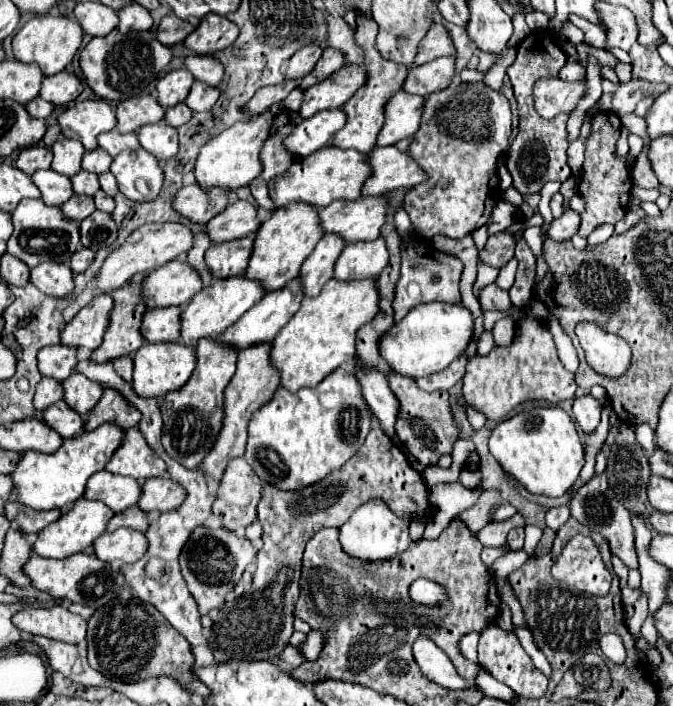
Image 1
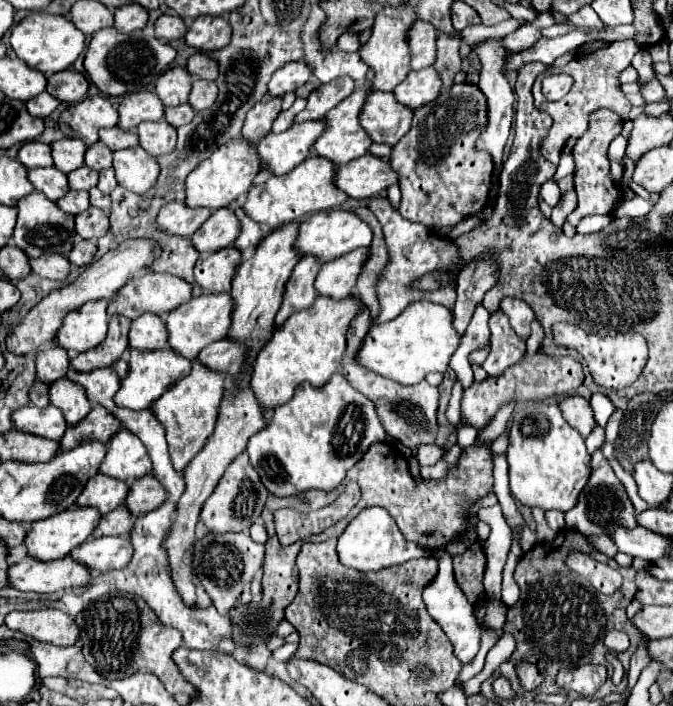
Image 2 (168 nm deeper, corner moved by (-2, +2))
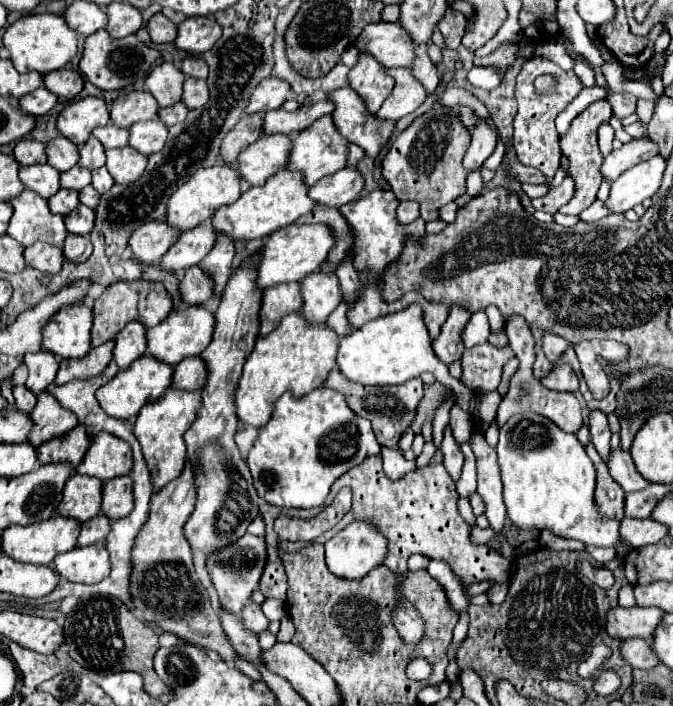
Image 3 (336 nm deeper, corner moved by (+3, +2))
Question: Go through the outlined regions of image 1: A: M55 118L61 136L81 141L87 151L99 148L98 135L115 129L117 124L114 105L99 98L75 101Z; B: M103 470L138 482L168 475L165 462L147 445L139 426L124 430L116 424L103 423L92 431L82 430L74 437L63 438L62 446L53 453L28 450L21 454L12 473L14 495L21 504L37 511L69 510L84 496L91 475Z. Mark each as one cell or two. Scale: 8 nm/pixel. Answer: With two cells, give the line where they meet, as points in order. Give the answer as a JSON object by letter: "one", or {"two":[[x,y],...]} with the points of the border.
{"A":"one","B":{"two":[[126,430],[121,443],[105,464],[105,469]]}}

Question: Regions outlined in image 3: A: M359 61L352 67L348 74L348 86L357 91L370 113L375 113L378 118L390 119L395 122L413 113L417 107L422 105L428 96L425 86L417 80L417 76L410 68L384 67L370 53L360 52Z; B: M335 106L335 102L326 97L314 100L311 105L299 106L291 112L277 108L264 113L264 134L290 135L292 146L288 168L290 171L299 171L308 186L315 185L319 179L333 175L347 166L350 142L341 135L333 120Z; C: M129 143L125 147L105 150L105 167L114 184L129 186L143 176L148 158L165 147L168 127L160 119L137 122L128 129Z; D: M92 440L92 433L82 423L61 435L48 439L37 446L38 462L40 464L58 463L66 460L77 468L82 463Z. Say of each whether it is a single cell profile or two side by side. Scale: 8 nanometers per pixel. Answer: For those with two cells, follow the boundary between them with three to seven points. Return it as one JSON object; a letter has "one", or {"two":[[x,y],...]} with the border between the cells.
{"A":{"two":[[389,69],[387,72],[392,77],[394,85],[376,113]]},"B":{"two":[[331,114],[323,114],[308,126],[290,136]]},"C":{"two":[[127,144],[130,144],[147,158]]},"D":"one"}

